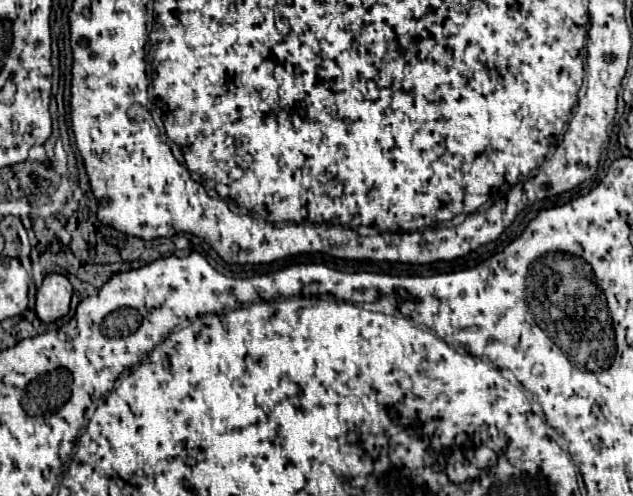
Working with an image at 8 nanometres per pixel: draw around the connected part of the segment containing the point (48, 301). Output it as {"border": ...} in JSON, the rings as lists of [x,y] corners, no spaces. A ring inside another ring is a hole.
{"border":[[[50,274],[44,278],[36,296],[36,314],[42,322],[50,324],[68,314],[72,298],[72,284],[66,276]]]}

